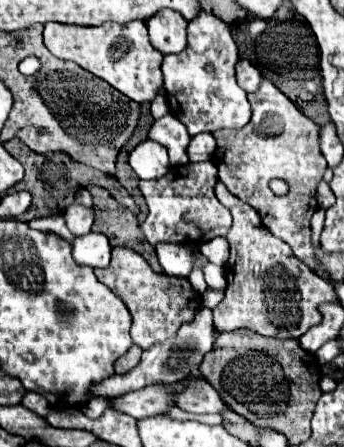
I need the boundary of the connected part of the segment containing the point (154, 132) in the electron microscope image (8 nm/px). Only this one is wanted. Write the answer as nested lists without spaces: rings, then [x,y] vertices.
[[[165,114],[163,118],[155,120],[153,126],[149,128],[149,138],[167,148],[171,164],[185,166],[189,162],[187,144],[191,136],[187,134],[187,128],[183,126],[183,122],[179,122],[179,118],[175,118],[173,114]]]

